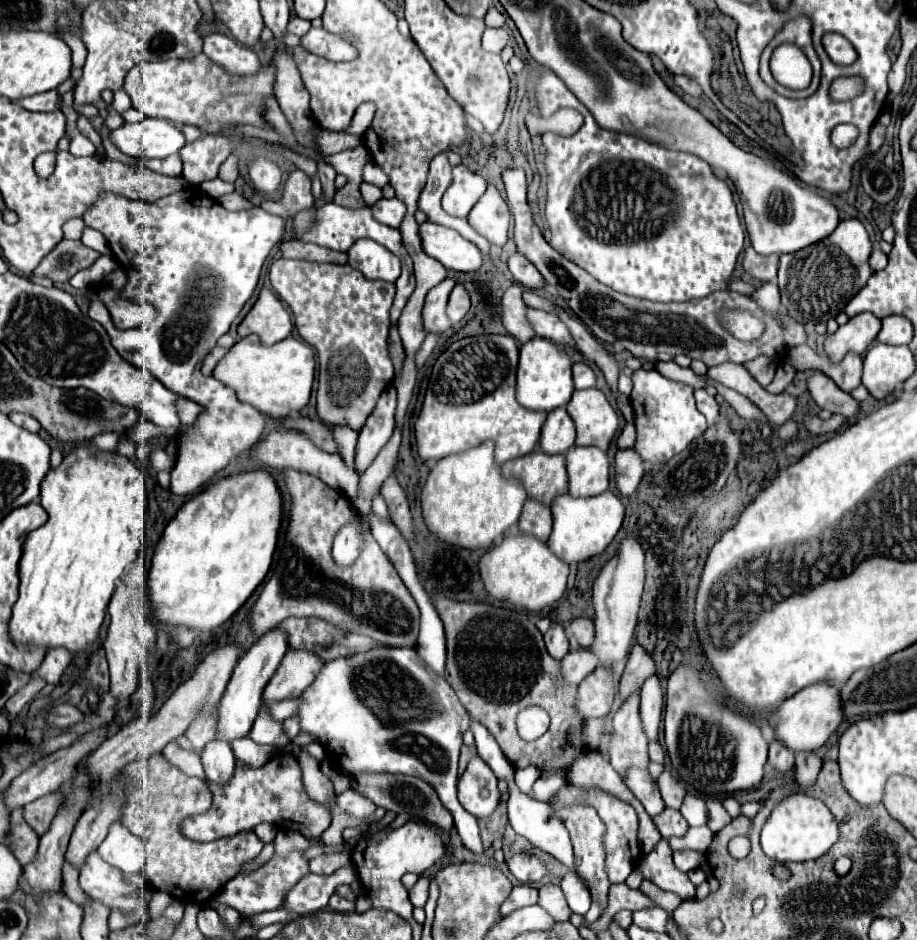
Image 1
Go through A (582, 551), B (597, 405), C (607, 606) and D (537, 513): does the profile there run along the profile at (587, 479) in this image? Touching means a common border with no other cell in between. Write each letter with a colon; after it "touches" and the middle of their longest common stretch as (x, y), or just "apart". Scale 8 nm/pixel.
A: touches (588, 496)
B: touches (591, 446)
C: apart
D: apart

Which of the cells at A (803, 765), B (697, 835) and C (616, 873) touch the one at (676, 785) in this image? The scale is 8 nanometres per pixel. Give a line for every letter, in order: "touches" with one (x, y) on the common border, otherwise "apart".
A: apart
B: apart
C: apart

